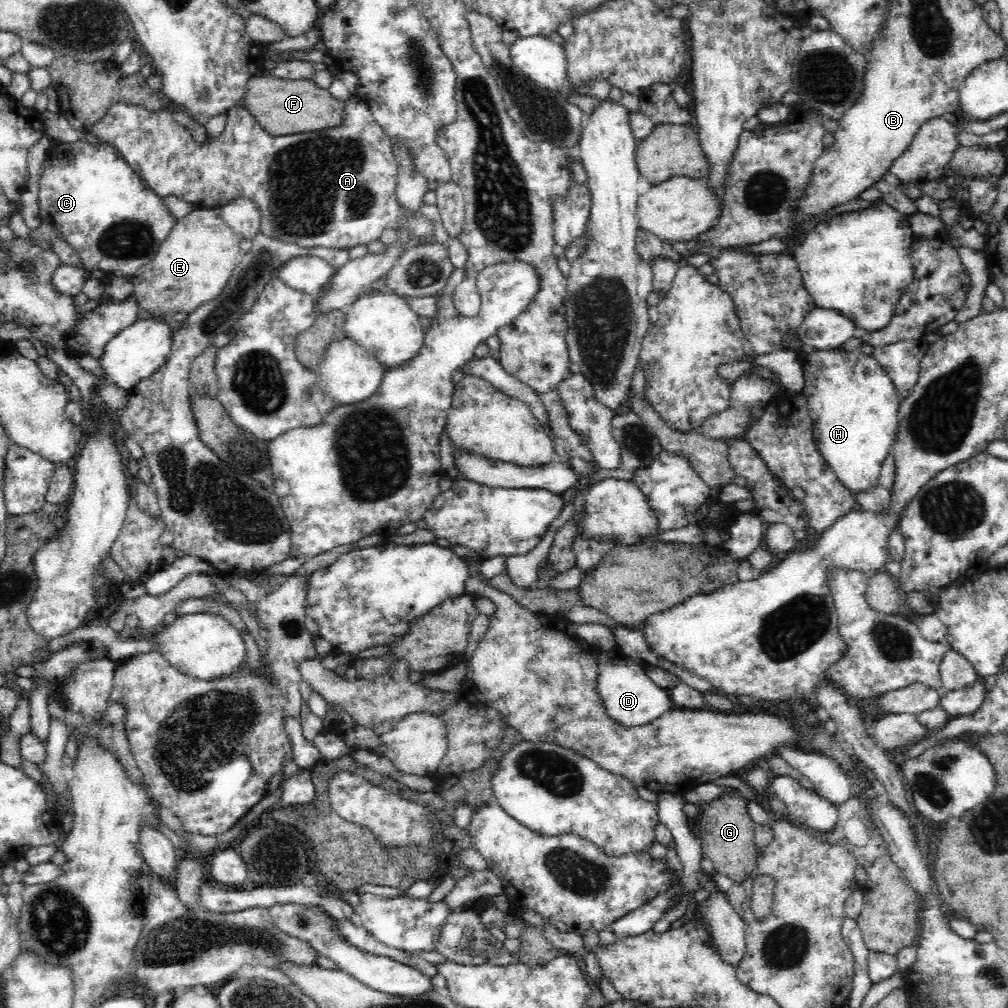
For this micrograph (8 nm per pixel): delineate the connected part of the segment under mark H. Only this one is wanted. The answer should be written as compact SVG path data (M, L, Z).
M842 348L809 349L802 352L801 361L804 388L799 394L804 395L807 400L817 449L821 451L832 471L837 472L841 483L855 494L874 488L879 484L882 462L888 456L898 430L901 399L893 379L886 374L876 357L860 351L842 351Z

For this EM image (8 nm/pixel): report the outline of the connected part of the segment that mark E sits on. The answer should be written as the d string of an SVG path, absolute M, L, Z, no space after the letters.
M220 208L194 209L175 223L167 238L160 244L155 258L130 277L133 284L133 295L139 308L150 313L176 314L194 312L204 302L216 298L224 290L232 277L238 258L242 254L238 243L241 239L222 219Z

